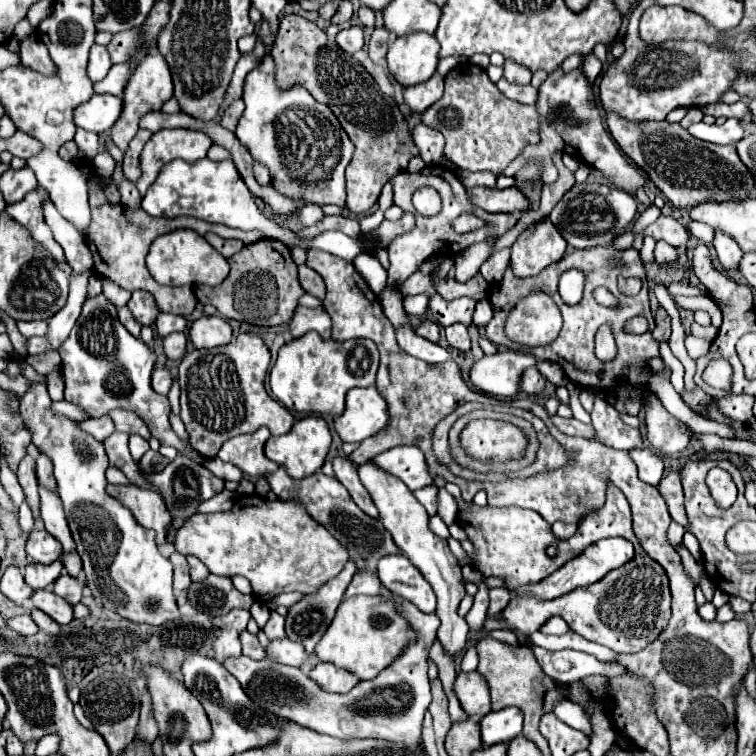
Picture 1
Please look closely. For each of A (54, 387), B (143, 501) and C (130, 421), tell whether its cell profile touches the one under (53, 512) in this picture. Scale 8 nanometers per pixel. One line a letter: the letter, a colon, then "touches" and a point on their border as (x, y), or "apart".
A: apart
B: apart
C: apart

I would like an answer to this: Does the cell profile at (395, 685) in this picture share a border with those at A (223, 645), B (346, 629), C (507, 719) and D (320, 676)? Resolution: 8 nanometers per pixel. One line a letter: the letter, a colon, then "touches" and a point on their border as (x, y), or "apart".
A: touches (233, 658)
B: touches (405, 648)
C: apart
D: touches (331, 691)

